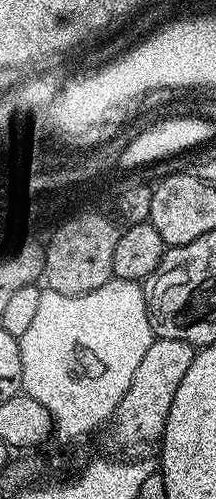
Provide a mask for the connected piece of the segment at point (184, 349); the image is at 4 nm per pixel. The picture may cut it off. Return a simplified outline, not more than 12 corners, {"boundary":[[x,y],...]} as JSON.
{"boundary":[[153,338],[114,416],[122,446],[163,440],[197,348]]}

